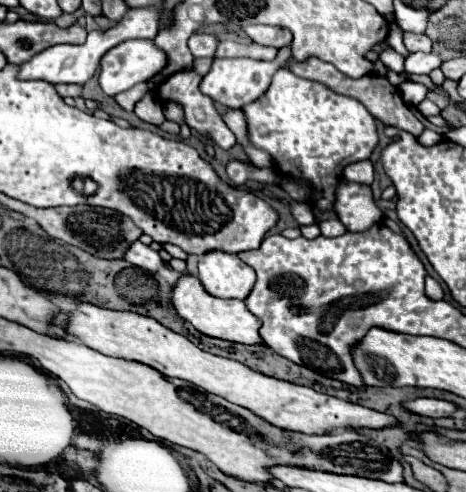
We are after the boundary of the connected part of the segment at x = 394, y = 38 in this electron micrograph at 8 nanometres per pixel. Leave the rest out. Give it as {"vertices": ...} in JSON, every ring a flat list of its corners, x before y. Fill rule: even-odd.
{"vertices":[[390,19,390,35,388,35,388,43,402,55,402,57,408,57,408,49,404,47,404,43,402,43,402,33,398,31,400,27]]}

